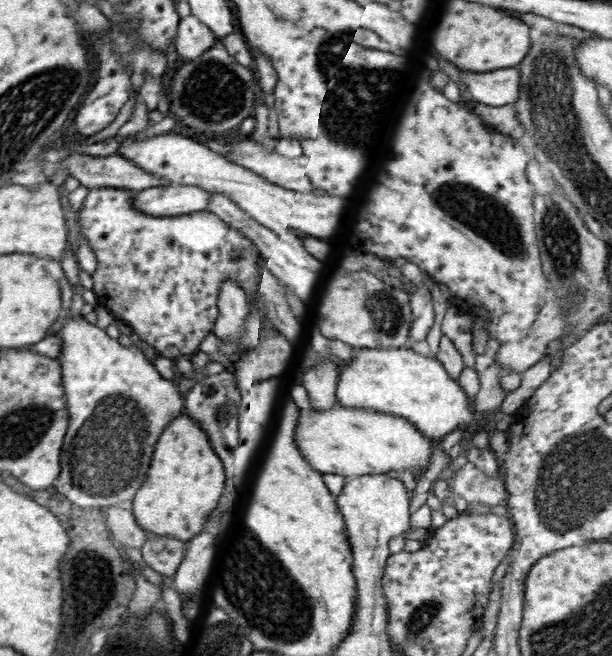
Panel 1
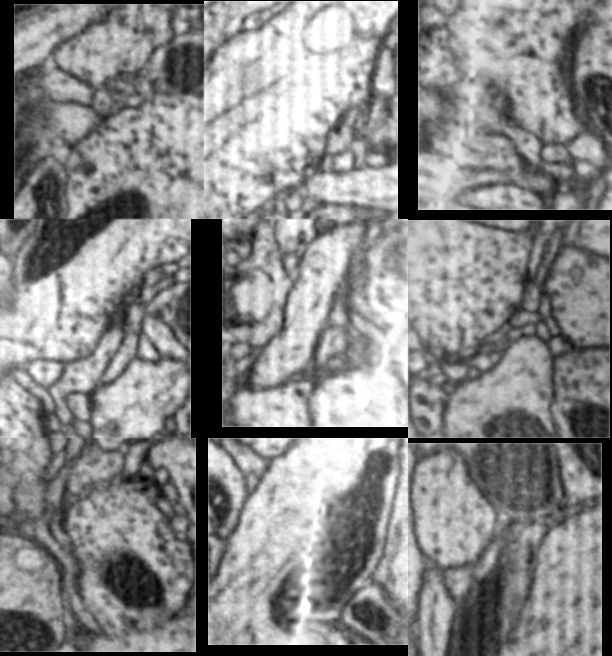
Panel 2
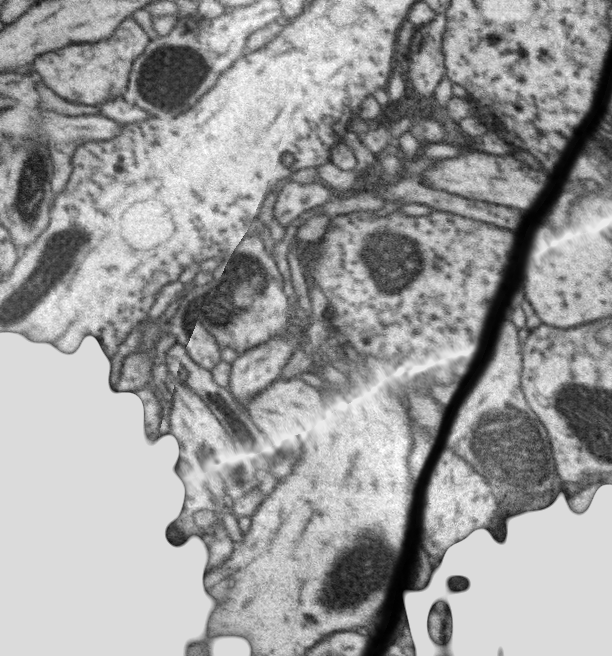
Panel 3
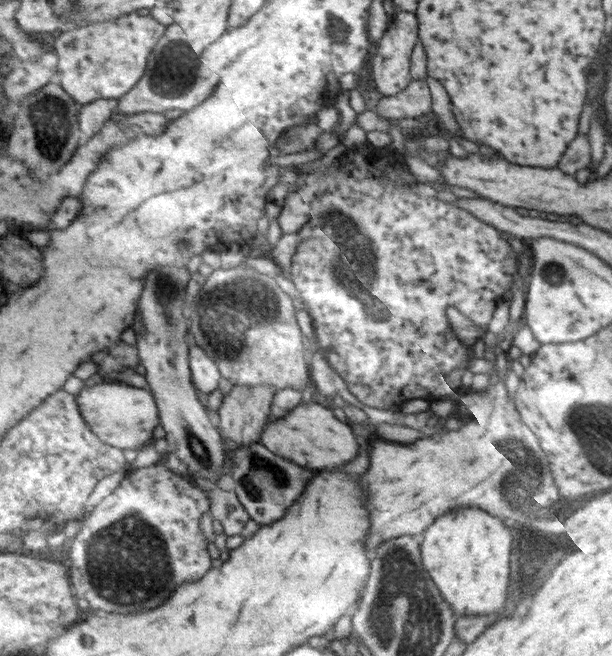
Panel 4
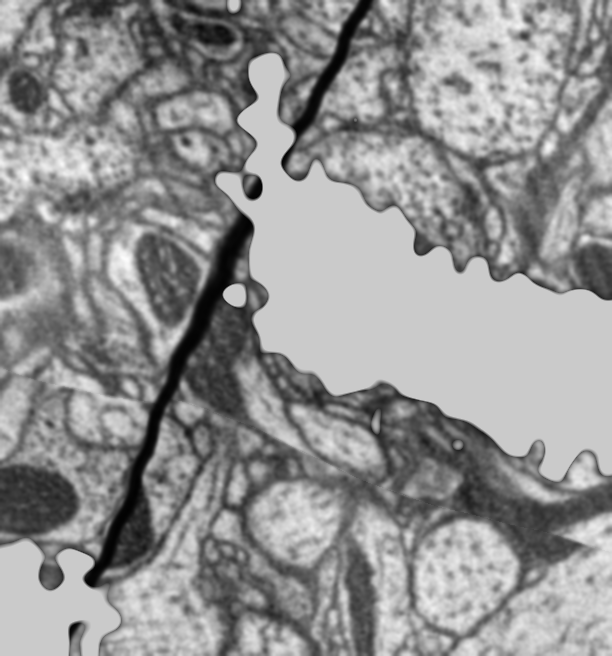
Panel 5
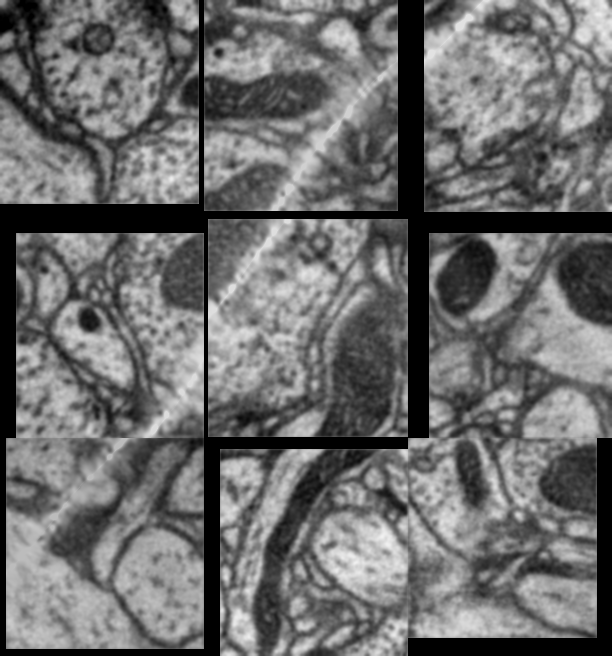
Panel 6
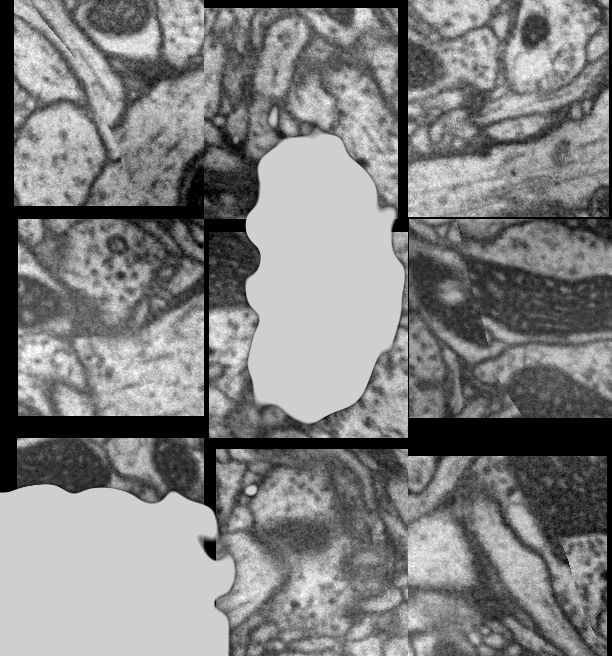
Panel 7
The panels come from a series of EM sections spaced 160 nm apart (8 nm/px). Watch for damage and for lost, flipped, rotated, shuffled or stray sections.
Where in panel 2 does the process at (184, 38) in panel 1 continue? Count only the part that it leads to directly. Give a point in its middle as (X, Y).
(438, 67)

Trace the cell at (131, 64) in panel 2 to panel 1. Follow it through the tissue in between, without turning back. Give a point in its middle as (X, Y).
(471, 37)

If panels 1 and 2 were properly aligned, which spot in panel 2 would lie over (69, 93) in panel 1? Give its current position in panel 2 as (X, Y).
(570, 87)

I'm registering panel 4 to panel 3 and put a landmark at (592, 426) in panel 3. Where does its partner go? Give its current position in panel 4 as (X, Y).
(595, 441)

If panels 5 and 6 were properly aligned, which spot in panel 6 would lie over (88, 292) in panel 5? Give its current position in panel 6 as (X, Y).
(538, 310)

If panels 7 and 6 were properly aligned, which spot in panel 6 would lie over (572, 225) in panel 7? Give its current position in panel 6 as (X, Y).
(233, 25)

